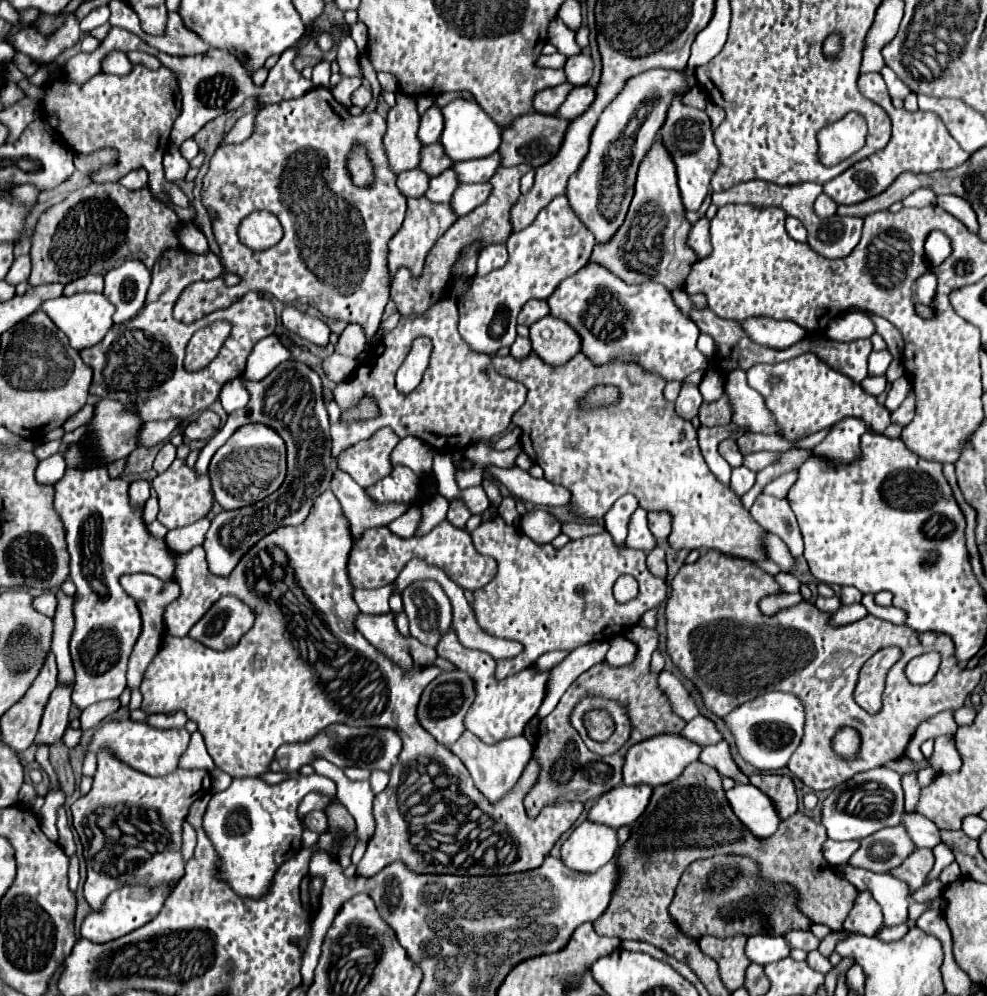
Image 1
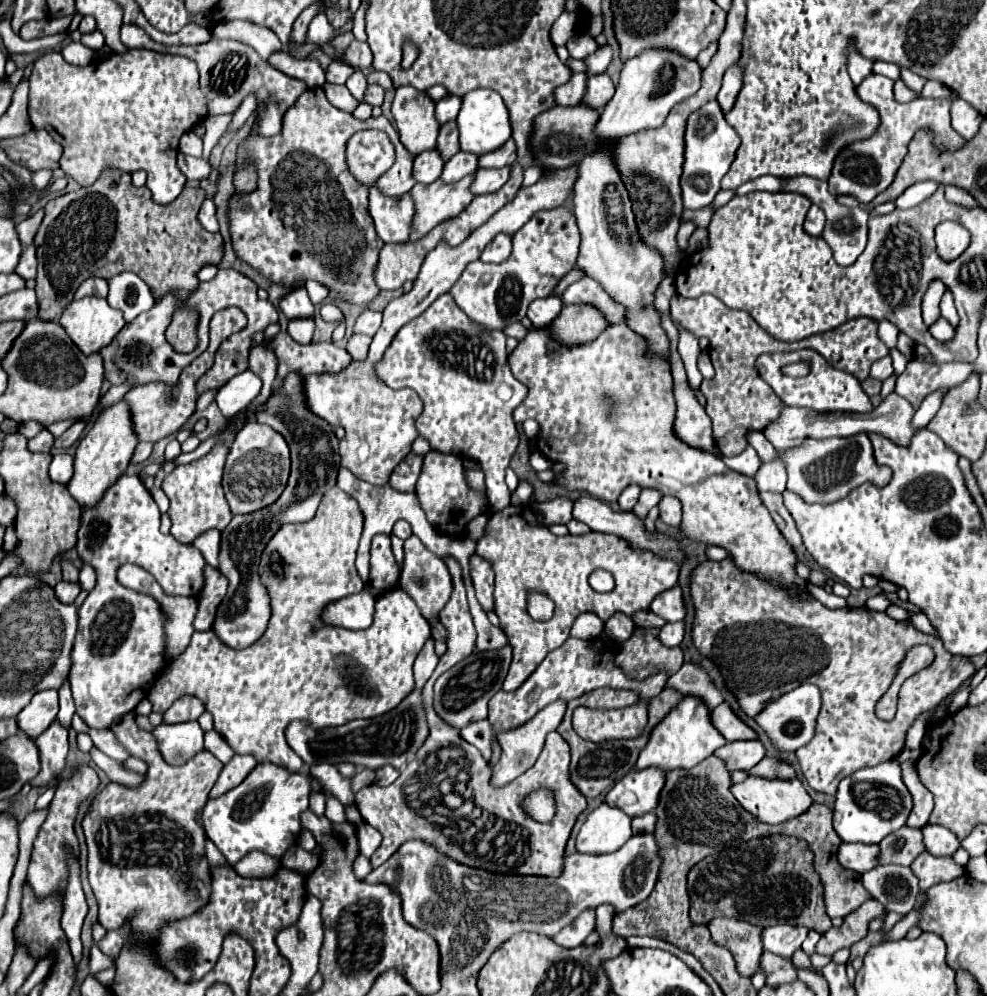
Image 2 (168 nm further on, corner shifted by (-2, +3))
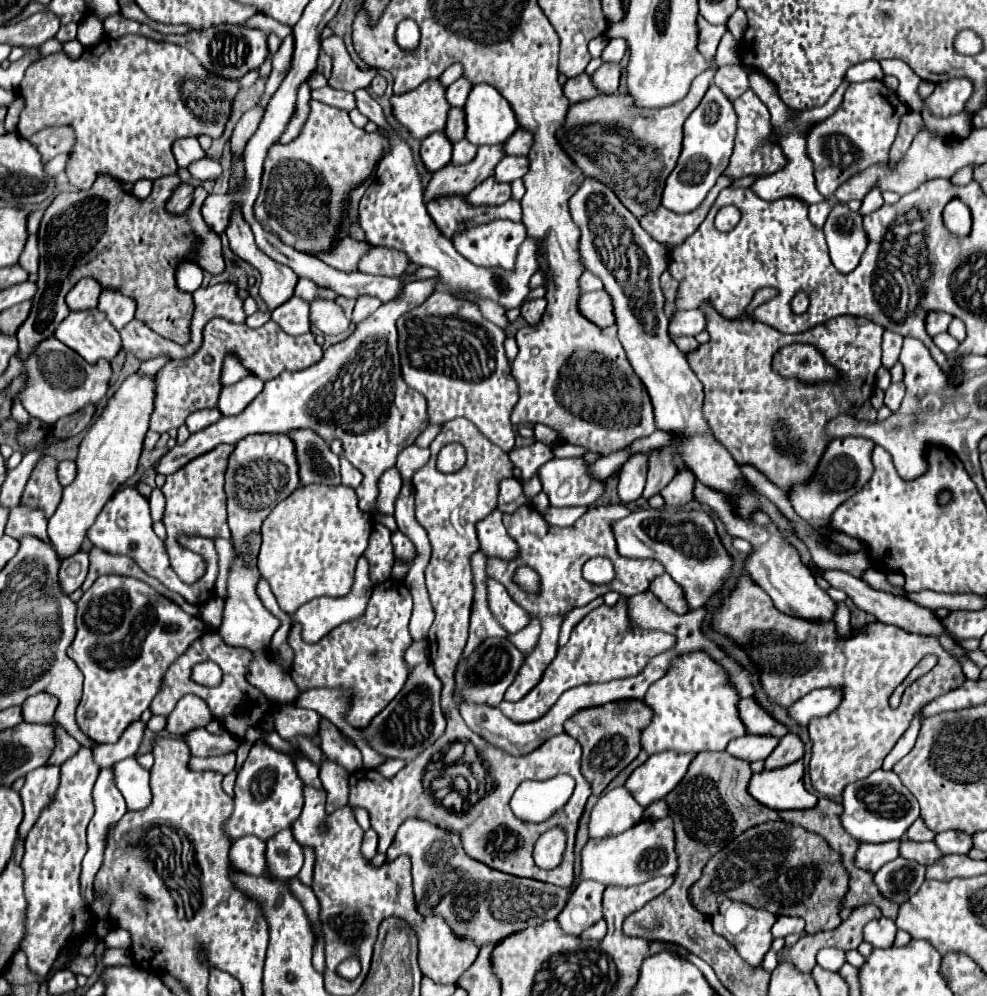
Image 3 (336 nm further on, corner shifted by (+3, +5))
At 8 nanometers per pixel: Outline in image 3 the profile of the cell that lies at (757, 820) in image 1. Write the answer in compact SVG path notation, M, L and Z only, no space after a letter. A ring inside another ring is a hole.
M803 759L783 769L755 773L749 783L749 793L771 809L811 809L817 805L817 797L805 789L803 775Z

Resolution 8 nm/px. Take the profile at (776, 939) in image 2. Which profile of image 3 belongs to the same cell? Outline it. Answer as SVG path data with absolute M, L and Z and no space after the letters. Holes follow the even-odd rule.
M779 917L773 925L773 937L785 937L789 933L801 933L805 927L805 921L801 917Z

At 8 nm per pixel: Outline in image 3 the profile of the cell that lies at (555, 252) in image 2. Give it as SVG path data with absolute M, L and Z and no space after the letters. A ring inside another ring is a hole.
M365 89L355 91L355 99L357 99L357 109L363 115L367 115L369 121L373 121L381 131L385 131L385 137L389 141L389 151L379 161L377 177L359 203L359 219L361 219L361 227L365 229L367 243L399 249L399 251L407 253L413 263L437 269L439 277L445 281L445 285L449 285L451 289L465 291L469 301L473 301L477 297L487 297L487 299L497 301L505 309L519 307L529 293L529 287L527 287L529 277L539 269L535 243L527 237L525 243L521 245L519 257L517 257L517 271L483 269L483 267L477 267L477 265L469 263L467 259L463 259L455 251L451 241L437 229L435 221L429 217L429 213L425 209L423 185L421 185L421 177L417 173L415 161L413 161L411 147L397 135L397 131L387 121L381 105Z

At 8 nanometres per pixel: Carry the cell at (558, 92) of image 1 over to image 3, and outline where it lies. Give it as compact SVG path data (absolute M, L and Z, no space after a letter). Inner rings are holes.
M581 73L581 75L577 75L565 83L563 93L569 99L569 103L579 103L585 99L593 99L599 91L595 89L591 77L587 73Z

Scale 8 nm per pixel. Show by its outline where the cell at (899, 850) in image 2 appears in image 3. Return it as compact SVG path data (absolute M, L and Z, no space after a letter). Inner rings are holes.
M909 839L901 841L901 857L917 861L921 865L931 865L933 861L939 861L943 853L937 849L935 843L915 843Z

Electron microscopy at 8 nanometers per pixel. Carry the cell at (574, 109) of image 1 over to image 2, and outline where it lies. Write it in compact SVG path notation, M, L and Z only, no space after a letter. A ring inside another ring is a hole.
M606 73L602 75L592 75L588 77L588 83L586 83L586 95L582 99L584 105L588 107L604 107L614 95L614 85L610 81L610 77Z

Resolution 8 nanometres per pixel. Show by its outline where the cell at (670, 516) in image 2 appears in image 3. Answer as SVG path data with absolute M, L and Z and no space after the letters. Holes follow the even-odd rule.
M681 469L673 477L673 481L661 491L661 495L667 505L681 507L683 503L689 503L693 499L693 485L695 485L695 475L689 469Z

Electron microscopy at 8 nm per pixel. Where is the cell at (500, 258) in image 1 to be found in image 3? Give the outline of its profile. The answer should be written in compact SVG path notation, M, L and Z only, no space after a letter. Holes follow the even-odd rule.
M499 219L499 221L491 221L491 223L483 223L483 225L473 225L473 227L461 229L461 231L457 231L451 237L451 243L457 249L457 253L461 253L473 265L479 265L479 267L501 267L505 271L513 271L519 247L525 241L525 237L527 237L527 229L525 229L525 225L521 221Z

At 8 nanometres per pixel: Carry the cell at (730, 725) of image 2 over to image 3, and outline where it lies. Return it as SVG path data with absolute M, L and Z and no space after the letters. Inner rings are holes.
M755 697L739 701L739 715L741 715L741 721L747 727L747 733L775 735L775 737L783 737L783 735L789 733L789 729L783 723L779 723L769 711L765 711L755 701Z

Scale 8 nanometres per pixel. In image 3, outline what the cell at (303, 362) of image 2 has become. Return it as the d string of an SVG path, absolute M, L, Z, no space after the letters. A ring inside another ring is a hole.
M211 319L203 329L203 343L193 357L169 361L157 373L155 389L155 411L151 415L151 427L157 433L165 433L173 427L185 425L185 419L199 409L217 407L221 391L221 369L225 355L233 353L241 365L257 375L261 381L275 379L283 371L301 371L317 363L323 356L323 349L315 343L315 335L309 333L293 337L287 335L277 323L267 321L259 329L249 329L245 323L231 323L225 319Z

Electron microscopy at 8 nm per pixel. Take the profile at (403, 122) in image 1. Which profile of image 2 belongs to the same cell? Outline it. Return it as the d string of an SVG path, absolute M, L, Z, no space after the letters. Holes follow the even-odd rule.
M398 87L392 101L392 115L400 141L412 155L436 147L440 127L434 117L434 101L426 93L414 87Z

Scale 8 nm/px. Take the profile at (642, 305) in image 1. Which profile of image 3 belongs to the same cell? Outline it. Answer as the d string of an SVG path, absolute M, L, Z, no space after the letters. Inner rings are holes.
M585 271L585 273L581 275L581 279L579 279L579 287L581 287L583 293L585 293L585 291L593 291L593 289L601 289L601 279L599 279L597 275Z

